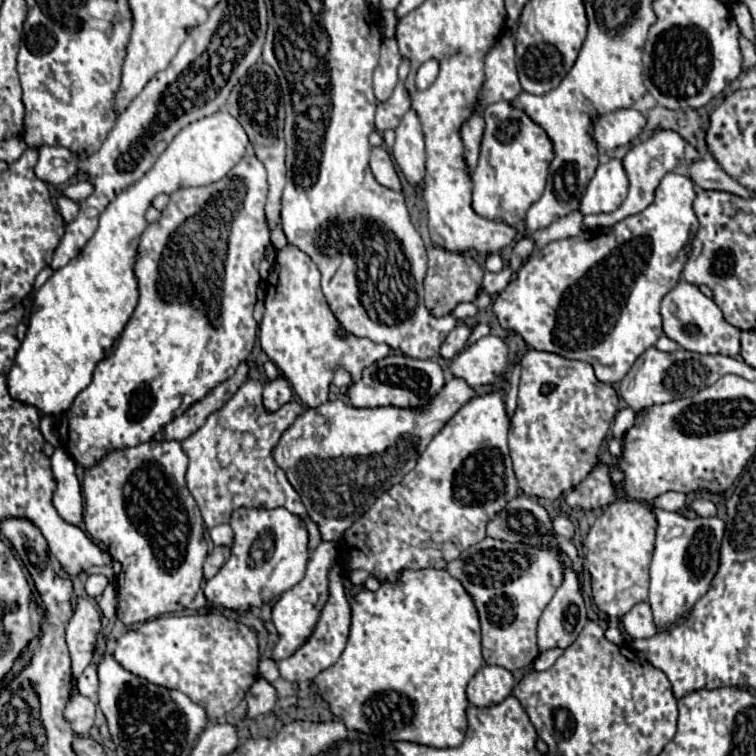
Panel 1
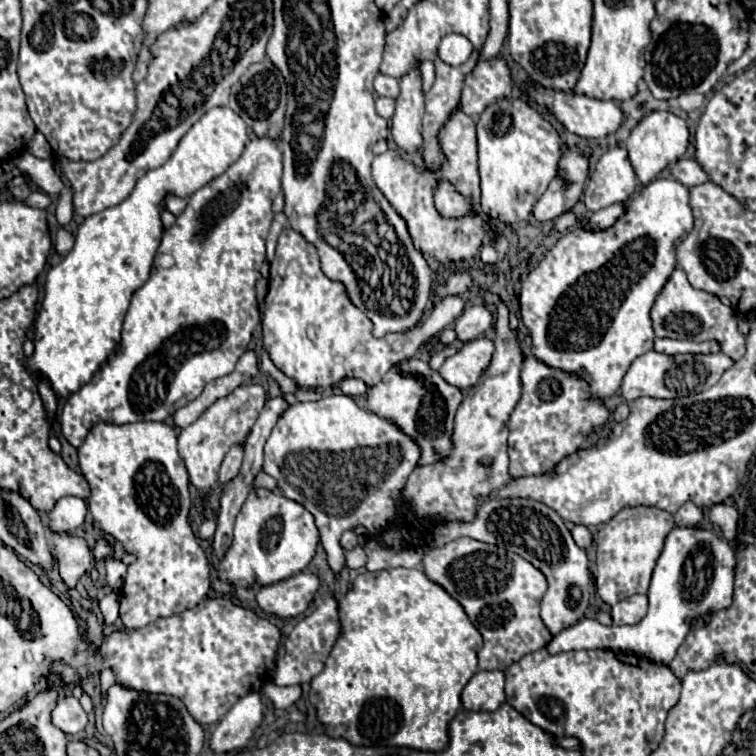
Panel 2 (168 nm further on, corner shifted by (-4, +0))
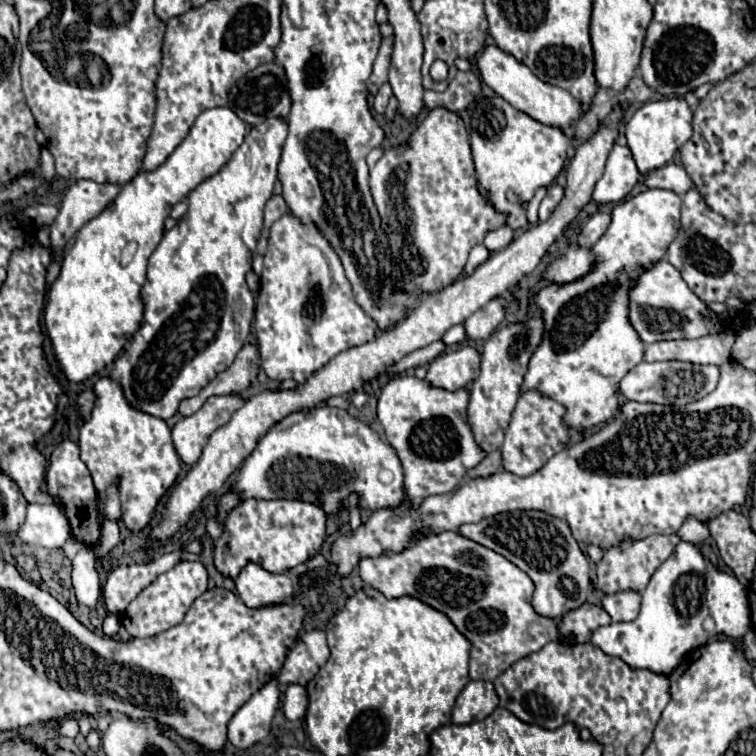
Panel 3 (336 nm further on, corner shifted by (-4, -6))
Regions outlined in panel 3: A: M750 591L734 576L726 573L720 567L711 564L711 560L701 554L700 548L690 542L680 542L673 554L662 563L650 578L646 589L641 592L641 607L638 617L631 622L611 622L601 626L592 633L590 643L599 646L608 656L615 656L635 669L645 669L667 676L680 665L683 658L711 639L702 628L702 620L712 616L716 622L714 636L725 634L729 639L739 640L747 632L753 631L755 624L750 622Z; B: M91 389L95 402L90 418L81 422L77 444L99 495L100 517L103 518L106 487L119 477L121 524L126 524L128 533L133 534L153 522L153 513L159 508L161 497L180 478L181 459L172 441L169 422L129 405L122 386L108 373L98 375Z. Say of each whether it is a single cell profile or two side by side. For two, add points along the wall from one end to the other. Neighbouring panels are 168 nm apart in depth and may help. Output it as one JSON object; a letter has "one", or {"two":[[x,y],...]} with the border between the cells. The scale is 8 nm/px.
{"A":"one","B":"one"}

